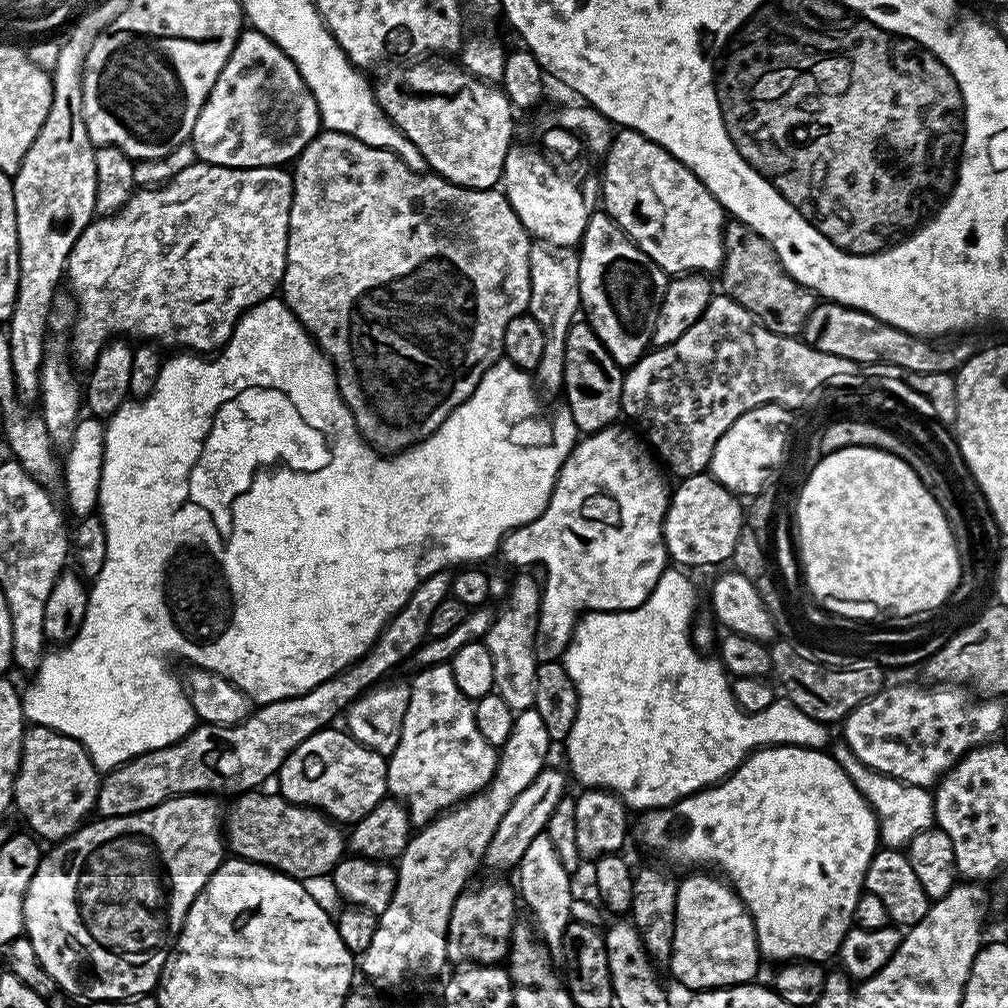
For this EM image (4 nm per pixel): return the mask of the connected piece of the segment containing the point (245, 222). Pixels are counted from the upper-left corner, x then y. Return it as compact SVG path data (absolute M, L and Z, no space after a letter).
M197 162L186 166L186 170L180 170L178 174L174 174L174 178L170 178L163 186L141 187L133 192L132 197L112 215L93 219L92 223L86 226L86 230L82 230L82 234L76 239L68 255L66 284L72 287L71 295L76 303L70 329L70 335L72 335L72 344L70 340L71 359L79 367L81 364L84 370L91 369L105 344L113 338L133 338L132 336L141 336L139 339L144 342L153 340L161 345L169 344L172 350L187 350L192 354L212 354L223 348L224 343L231 338L240 317L254 305L275 297L281 287L286 270L286 242L290 226L291 201L292 174L287 167L231 168L230 166L214 166Z

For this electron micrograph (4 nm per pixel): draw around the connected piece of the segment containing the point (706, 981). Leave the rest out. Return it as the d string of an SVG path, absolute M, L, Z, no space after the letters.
M704 870L693 872L696 873L681 879L676 886L678 902L674 918L674 950L670 961L673 978L692 988L688 990L753 983L757 979L756 971L762 965L762 957L752 915L731 884L719 875L707 876Z

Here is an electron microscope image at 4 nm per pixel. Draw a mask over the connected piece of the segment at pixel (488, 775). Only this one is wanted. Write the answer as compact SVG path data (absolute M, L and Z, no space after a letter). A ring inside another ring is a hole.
M451 663L422 668L415 674L417 676L408 684L410 706L406 706L402 738L398 738L398 746L387 757L388 796L399 800L407 808L413 825L423 826L468 797L481 792L496 773L498 752L490 747L478 731L478 722L474 722L473 701L468 700L462 690L458 690Z

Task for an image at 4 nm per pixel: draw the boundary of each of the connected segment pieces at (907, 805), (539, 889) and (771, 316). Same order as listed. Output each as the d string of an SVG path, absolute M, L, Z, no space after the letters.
M838 744L833 749L832 755L838 764L846 770L846 774L854 782L855 788L862 793L868 804L875 810L876 821L880 827L880 844L883 847L907 849L916 834L922 834L923 831L933 827L936 815L932 802L933 793L929 789L922 786L910 786L874 771L854 757L853 752L843 744Z
M547 831L538 834L534 842L530 842L530 847L526 849L526 854L522 854L520 863L515 869L514 875L520 879L518 883L518 896L528 907L531 923L538 933L543 945L549 953L556 954L564 947L564 935L566 926L572 923L572 893L573 877L562 866L562 858L558 858L558 850L554 850L554 842L550 842Z
M735 218L724 225L724 262L720 265L718 279L718 288L723 295L750 310L759 324L779 336L799 337L806 318L810 318L818 303L816 293L802 286L784 269L770 242Z

